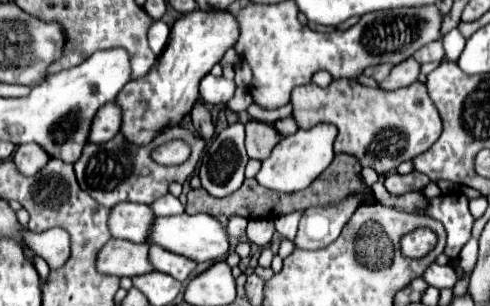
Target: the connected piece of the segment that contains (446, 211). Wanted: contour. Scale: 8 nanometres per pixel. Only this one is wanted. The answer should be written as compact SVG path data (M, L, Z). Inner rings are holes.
M462 191L442 193L440 197L430 201L428 215L438 219L448 233L448 243L444 249L448 259L458 259L462 247L470 239L474 223L474 217L468 211L468 197Z

